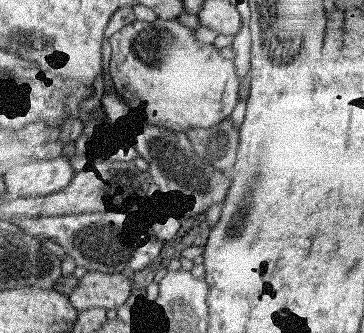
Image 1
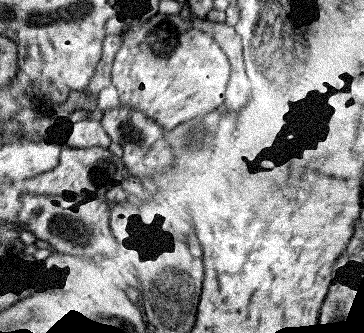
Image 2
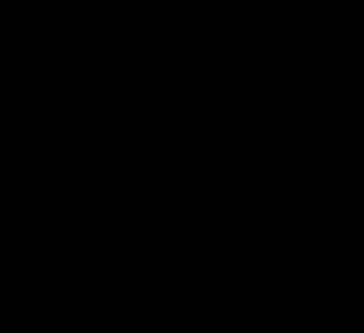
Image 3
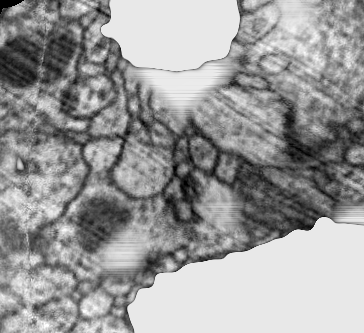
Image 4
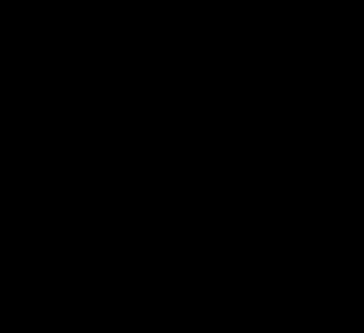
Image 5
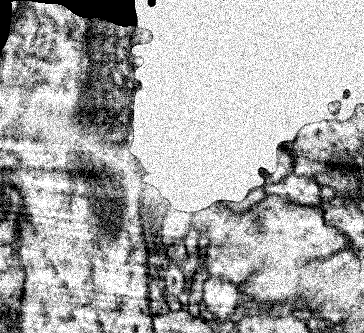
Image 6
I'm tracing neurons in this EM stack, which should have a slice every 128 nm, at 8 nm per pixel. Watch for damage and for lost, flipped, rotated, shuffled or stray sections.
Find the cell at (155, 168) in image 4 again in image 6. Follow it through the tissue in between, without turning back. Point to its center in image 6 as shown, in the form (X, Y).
(275, 227)

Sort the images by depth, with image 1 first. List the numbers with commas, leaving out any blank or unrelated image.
1, 2, 6, 4

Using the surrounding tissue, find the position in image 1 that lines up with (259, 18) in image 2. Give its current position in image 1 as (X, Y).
(265, 34)

